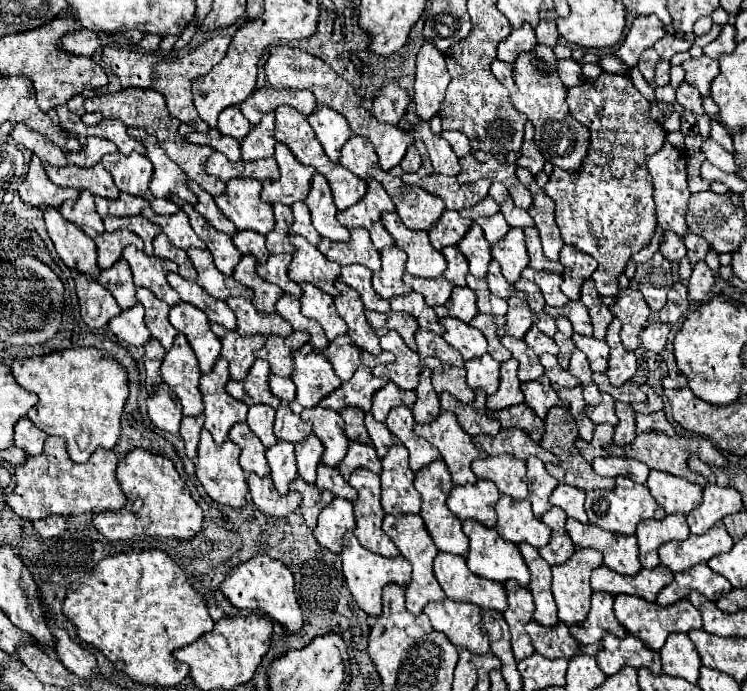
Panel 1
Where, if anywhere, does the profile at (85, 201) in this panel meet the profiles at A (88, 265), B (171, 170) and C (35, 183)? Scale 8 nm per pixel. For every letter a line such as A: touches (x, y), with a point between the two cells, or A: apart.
A: touches (68, 219)
B: apart
C: touches (71, 200)

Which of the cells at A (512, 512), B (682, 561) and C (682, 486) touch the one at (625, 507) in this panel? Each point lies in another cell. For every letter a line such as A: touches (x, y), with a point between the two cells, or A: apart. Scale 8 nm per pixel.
A: apart
B: apart
C: touches (655, 499)

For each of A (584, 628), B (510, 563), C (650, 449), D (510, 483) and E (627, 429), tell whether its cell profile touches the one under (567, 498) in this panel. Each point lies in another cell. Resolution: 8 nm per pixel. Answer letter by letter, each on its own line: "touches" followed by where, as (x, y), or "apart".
A: apart
B: apart
C: apart
D: apart
E: apart

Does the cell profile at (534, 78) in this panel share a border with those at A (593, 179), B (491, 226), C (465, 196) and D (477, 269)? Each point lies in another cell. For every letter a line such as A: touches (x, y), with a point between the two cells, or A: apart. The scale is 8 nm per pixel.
A: touches (582, 125)
B: apart
C: apart
D: apart

